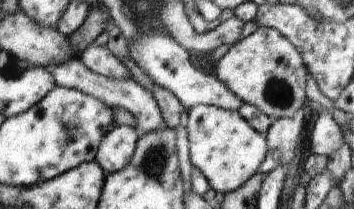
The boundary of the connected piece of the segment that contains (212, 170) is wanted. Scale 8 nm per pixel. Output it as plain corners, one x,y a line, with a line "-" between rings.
196,105
187,109
188,124
185,127
189,140
189,157
194,167
206,177
212,190
229,193
258,173
260,164
267,155
267,142
262,133
256,132
238,111
229,111
214,105

